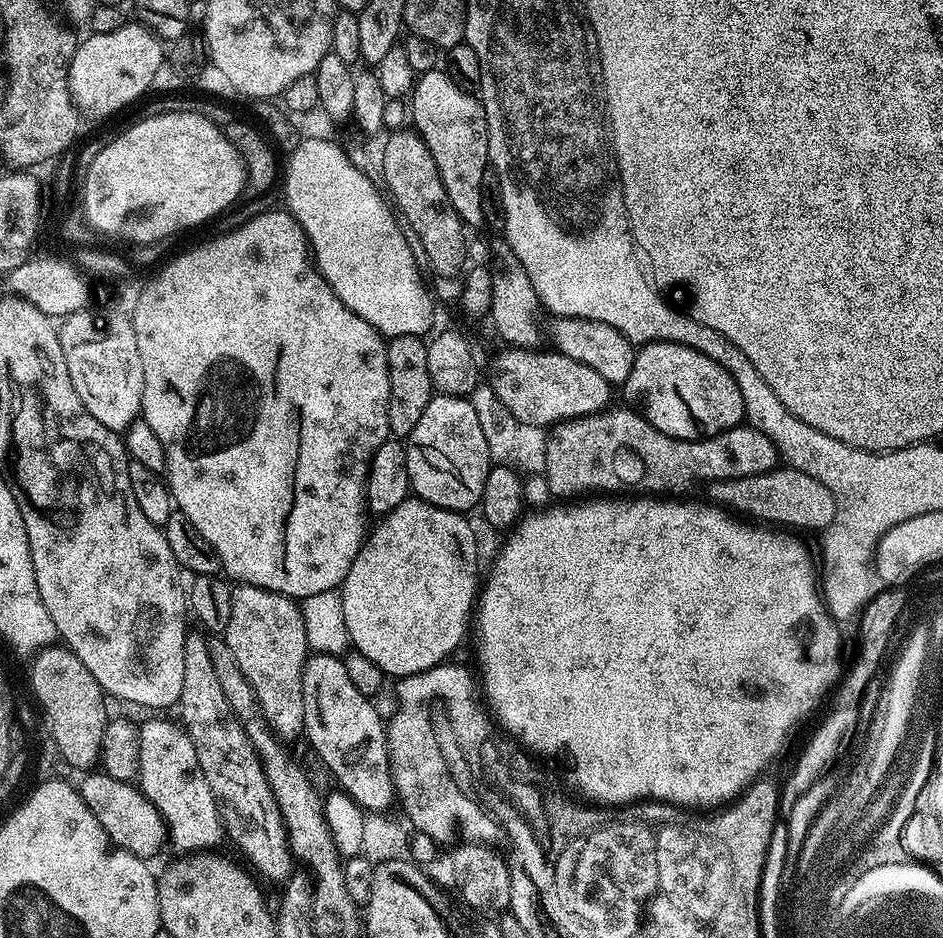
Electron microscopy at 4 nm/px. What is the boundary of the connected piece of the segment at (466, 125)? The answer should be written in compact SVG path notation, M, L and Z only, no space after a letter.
M447 71L421 72L410 93L410 120L415 131L419 132L420 137L426 142L430 154L434 154L434 162L438 166L442 186L446 186L450 206L454 206L454 210L469 229L481 227L484 224L482 174L490 167L490 161L488 158L486 110L480 105L479 95L461 88L459 84L452 80Z

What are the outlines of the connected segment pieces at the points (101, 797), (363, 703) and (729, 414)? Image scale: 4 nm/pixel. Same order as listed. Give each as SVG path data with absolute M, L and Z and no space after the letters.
M102 770L89 771L85 776L88 777L78 784L78 791L86 806L90 806L94 818L98 818L102 830L106 830L117 848L134 854L139 860L151 861L151 856L158 855L168 840L168 826L154 802L150 802L135 783L115 780Z
M316 652L315 654L309 655L308 661L304 664L302 670L302 702L304 703L304 731L303 735L308 736L308 744L316 751L316 756L329 768L330 771L336 775L336 780L341 789L353 800L360 805L364 810L369 813L379 813L384 809L387 809L387 804L394 800L394 789L392 787L392 773L388 770L388 733L386 731L385 721L380 721L380 712L375 708L373 701L369 697L358 694L358 689L355 688L354 682L350 682L350 674L346 674L346 666L344 665L343 659L339 655L332 655L328 652Z
M669 340L636 348L634 366L622 391L635 411L675 440L702 440L745 423L742 390L732 375L706 354Z

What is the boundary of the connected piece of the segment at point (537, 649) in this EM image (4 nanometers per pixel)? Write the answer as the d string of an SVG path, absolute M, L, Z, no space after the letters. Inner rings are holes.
M608 494L596 498L600 500L584 499L588 498L556 502L529 511L529 516L527 513L517 520L505 535L509 536L492 564L488 581L485 584L483 581L474 605L476 664L480 667L478 684L482 689L483 703L499 727L501 724L506 731L524 736L523 747L529 753L558 758L563 750L568 756L566 764L572 767L572 780L577 790L585 796L585 801L593 805L629 806L637 802L659 802L684 810L719 809L735 801L763 773L760 771L783 750L788 735L807 718L808 711L824 692L823 684L828 679L835 681L841 671L839 653L832 641L838 634L837 625L826 611L818 587L817 565L816 568L812 565L812 556L798 537L787 536L788 532L784 530L767 532L767 527L737 518L731 511L712 502L699 504L696 500L653 498L648 494L635 498L617 498ZM804 621L814 626L814 632L808 638L808 652L800 647L800 638L795 634L796 624ZM812 666L818 667L814 672L815 678L809 688L803 688L804 679Z

